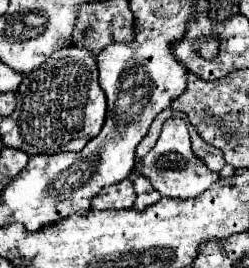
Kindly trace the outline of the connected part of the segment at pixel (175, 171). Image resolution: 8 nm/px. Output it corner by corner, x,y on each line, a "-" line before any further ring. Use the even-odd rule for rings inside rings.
169,118
165,124
163,124
163,130
161,130
161,136
155,144
155,148
143,158
143,164
141,164
141,174
145,174
153,188
161,194
161,196
167,196
167,198
195,198
199,194
203,194
207,188
213,186
213,182
219,180
219,172
211,172
203,162
201,158
197,158
191,150
191,140
189,140
189,132
187,132
187,126
181,118

